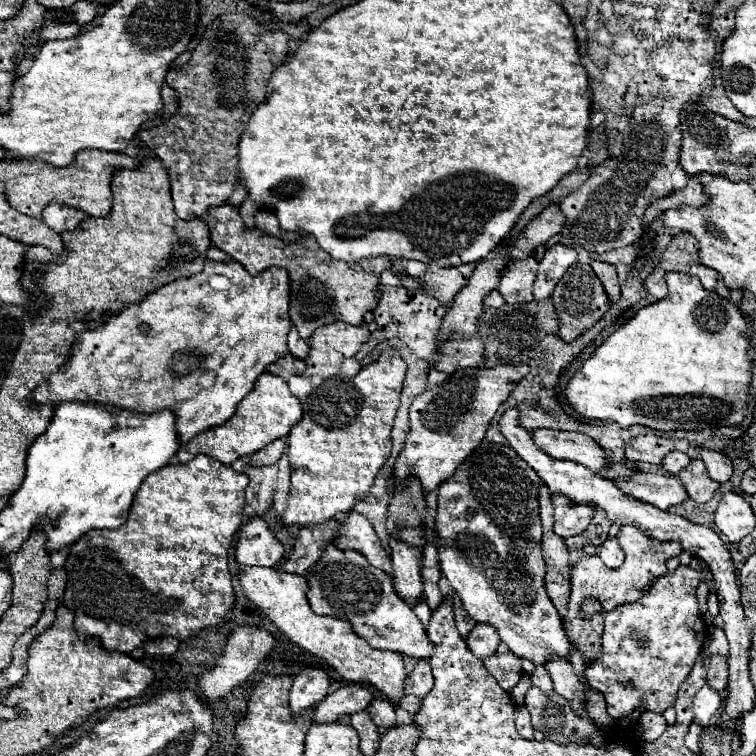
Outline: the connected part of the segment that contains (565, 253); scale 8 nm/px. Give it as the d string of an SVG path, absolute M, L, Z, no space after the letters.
M554 244L552 248L546 250L544 258L538 262L538 274L534 282L534 300L546 300L556 282L564 276L564 272L578 262L578 254L574 248L564 246L564 244Z

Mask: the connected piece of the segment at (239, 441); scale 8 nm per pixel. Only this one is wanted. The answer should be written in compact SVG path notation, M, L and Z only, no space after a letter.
M264 372L252 392L238 404L236 414L222 426L216 426L208 432L202 432L200 436L196 436L194 440L190 440L188 444L184 444L178 450L178 460L180 462L190 462L194 456L198 454L206 454L210 458L220 460L222 464L232 464L236 458L246 456L246 454L254 454L260 448L268 446L270 442L288 436L288 432L292 430L294 424L298 424L302 418L302 404L300 400L288 390L286 382L270 372Z

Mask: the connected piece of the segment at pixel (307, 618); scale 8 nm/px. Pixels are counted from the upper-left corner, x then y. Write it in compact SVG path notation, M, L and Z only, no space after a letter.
M244 566L244 568L238 570L238 576L240 576L240 586L242 586L246 598L252 600L294 644L298 644L300 648L308 650L310 654L326 660L346 680L368 682L368 684L376 686L378 690L382 690L392 700L400 700L404 696L402 694L402 686L404 686L406 670L404 670L402 654L390 652L390 650L376 650L368 642L360 640L352 632L352 628L350 628L350 624L346 620L340 620L340 618L334 618L334 616L318 616L316 612L312 612L310 602L306 598L306 594L308 594L308 582L306 582L304 576L300 576L300 574L288 574L288 572L282 572L282 570L276 570L276 568L260 568L260 566L248 566L248 568Z

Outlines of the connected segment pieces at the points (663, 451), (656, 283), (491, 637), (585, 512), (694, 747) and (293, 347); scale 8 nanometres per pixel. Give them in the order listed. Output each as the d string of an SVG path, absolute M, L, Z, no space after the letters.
M646 434L646 436L634 438L626 446L626 458L634 462L648 462L648 464L660 466L668 452L674 452L674 450L688 452L688 448L690 448L688 440L670 440L670 438L658 438L654 434Z
M656 266L656 268L654 268L654 272L644 280L644 288L646 288L646 292L648 292L652 298L656 298L656 300L664 298L664 296L666 296L664 270L660 272L660 270L658 270L658 266Z
M476 624L470 630L470 634L466 636L466 644L468 644L470 652L476 658L486 660L486 658L490 658L496 652L496 648L500 644L500 638L496 636L496 630L492 626L488 626L488 624Z
M552 494L554 504L554 532L560 538L576 536L584 532L592 520L592 506L580 506L560 494Z
M692 722L690 724L690 730L688 730L688 748L692 750L692 752L700 752L700 734L702 734L702 728L700 728L700 724L696 724L696 722Z
M292 326L290 328L290 334L288 334L288 348L290 348L290 352L296 356L296 358L302 358L302 360L306 360L306 356L308 356L308 344L306 344L306 340L302 340L300 336L298 336L298 332L296 332L296 328Z

